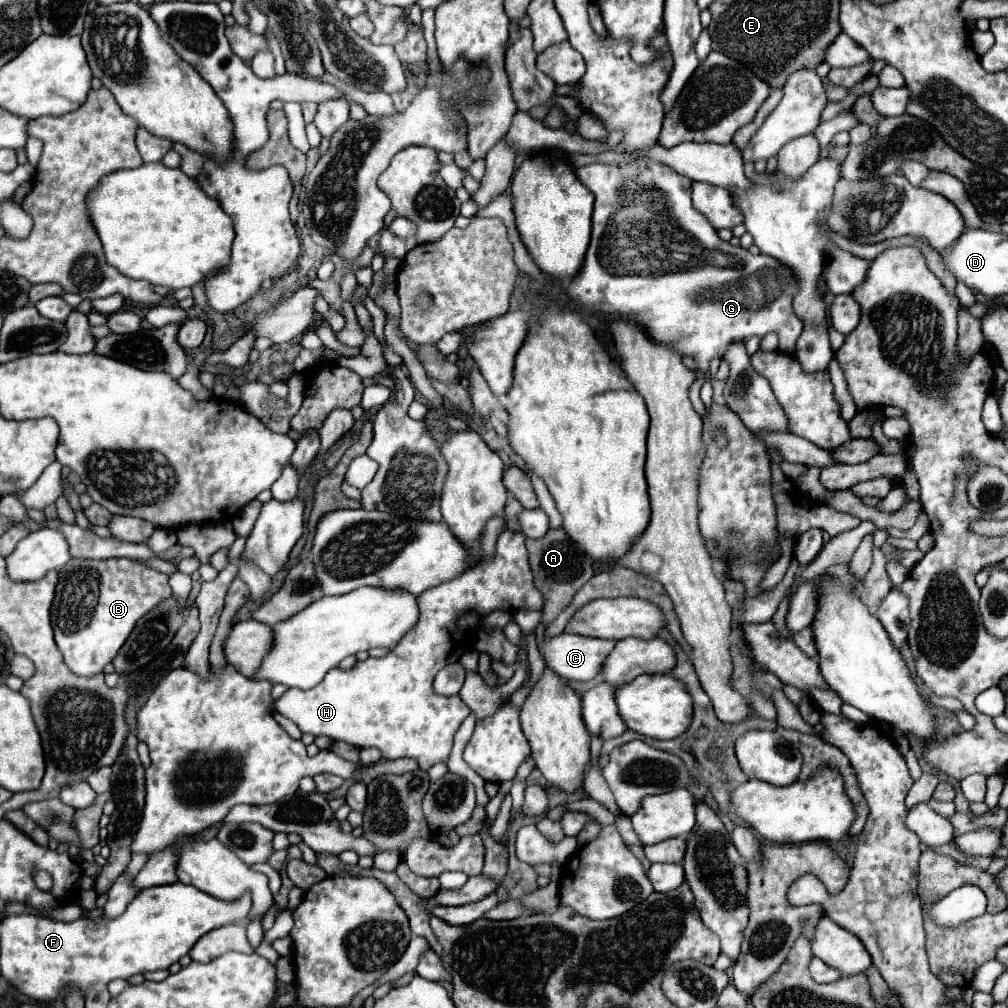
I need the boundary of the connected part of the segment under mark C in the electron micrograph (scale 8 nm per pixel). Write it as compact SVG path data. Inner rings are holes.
M561 633L539 643L545 665L565 681L591 681L601 671L601 663L611 653L615 641Z

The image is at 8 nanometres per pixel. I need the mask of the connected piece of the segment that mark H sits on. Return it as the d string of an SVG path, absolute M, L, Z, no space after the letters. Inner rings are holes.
M505 529L495 543L495 555L491 559L481 559L477 565L469 567L461 575L457 575L451 581L445 581L433 589L427 589L417 597L419 605L419 621L417 627L409 629L405 639L399 641L395 649L389 651L387 657L379 659L365 659L357 661L351 669L333 667L325 679L309 689L287 689L277 701L275 709L291 719L301 733L311 735L325 735L335 741L345 741L357 749L363 747L377 747L383 753L383 759L399 759L399 757L411 757L417 759L421 769L429 769L437 763L447 763L451 747L453 747L453 735L463 723L463 719L471 713L467 705L459 697L443 697L433 691L433 679L439 673L439 669L445 667L445 663L451 663L457 659L457 641L453 639L451 631L459 631L455 627L455 617L467 609L479 611L479 615L487 615L499 607L507 611L515 609L541 609L543 599L541 593L533 585L533 575L527 561L527 549L525 549L525 537L519 533L513 533Z

